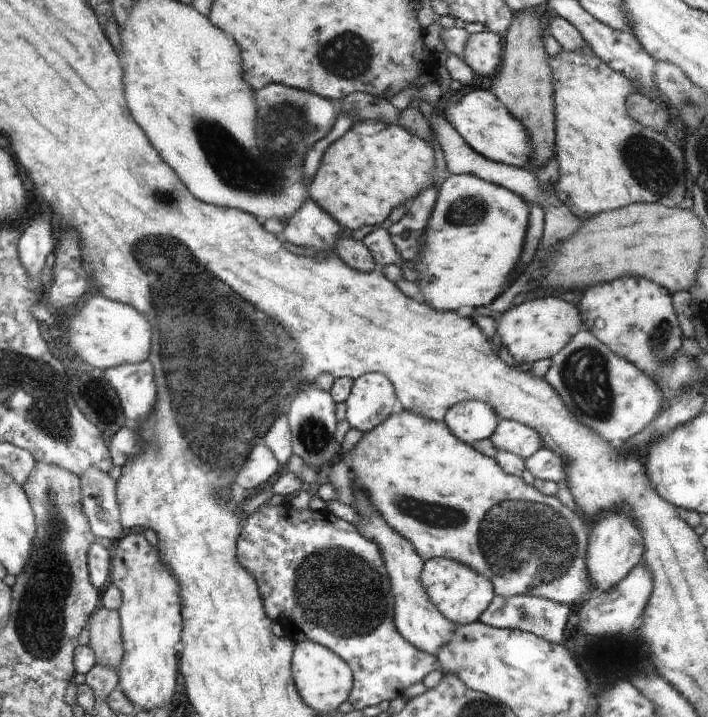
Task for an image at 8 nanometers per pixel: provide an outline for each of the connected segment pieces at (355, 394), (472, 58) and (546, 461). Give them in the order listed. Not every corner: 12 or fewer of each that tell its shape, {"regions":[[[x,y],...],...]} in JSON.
{"regions":[[[382,373],[353,380],[345,419],[363,433],[399,407]],[[469,34],[463,61],[492,78],[501,66],[500,36]],[[539,448],[525,469],[545,481],[564,485],[566,460]]]}

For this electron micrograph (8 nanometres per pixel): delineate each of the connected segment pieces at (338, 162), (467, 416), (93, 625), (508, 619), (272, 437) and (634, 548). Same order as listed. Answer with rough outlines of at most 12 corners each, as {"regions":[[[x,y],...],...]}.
{"regions":[[[358,120],[310,198],[342,229],[384,223],[438,188],[432,145]],[[465,400],[443,422],[458,440],[489,439],[499,418],[490,404]],[[98,608],[87,630],[96,664],[125,658],[120,613]],[[495,594],[478,621],[564,642],[571,610],[532,594]],[[280,412],[262,441],[280,464],[292,456],[287,414]],[[626,514],[591,523],[586,568],[608,592],[643,560],[642,534]]]}

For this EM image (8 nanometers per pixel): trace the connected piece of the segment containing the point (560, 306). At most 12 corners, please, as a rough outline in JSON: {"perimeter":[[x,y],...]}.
{"perimeter":[[559,297],[527,300],[496,321],[519,366],[554,358],[583,328]]}

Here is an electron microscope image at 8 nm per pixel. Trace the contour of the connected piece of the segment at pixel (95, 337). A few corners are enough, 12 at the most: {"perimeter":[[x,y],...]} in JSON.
{"perimeter":[[94,291],[64,316],[94,368],[138,364],[150,324]]}

